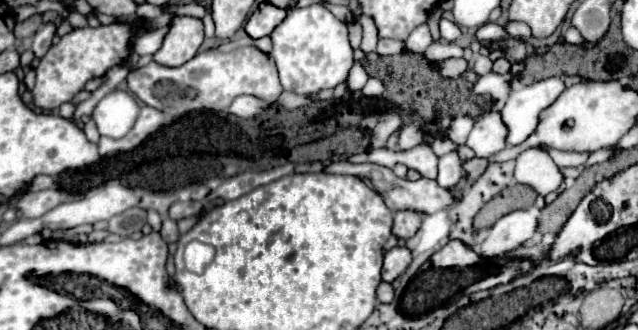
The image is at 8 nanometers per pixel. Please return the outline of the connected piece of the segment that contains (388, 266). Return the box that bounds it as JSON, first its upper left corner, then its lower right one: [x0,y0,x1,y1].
[382,245,412,283]

